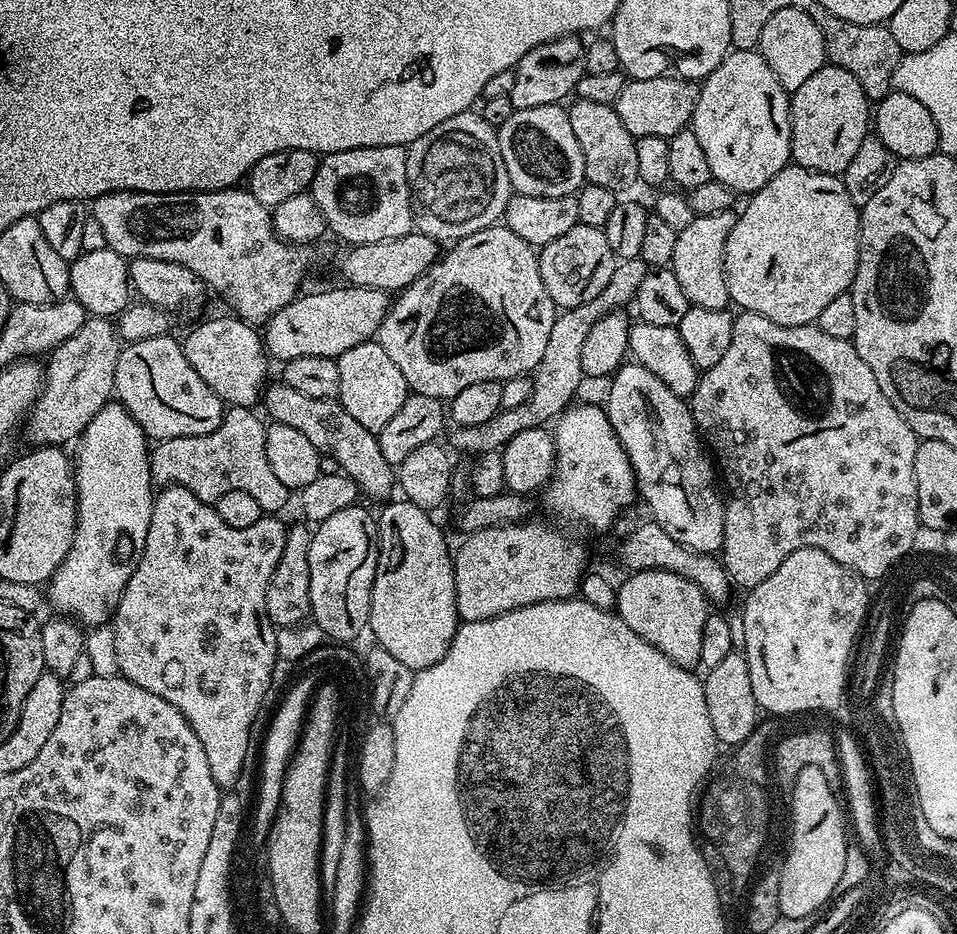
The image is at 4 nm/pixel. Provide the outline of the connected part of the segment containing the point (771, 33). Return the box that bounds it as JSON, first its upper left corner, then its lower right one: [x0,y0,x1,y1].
[758,8,826,94]

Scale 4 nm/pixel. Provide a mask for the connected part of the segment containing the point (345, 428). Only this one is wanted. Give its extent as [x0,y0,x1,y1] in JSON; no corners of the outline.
[262,382,394,502]

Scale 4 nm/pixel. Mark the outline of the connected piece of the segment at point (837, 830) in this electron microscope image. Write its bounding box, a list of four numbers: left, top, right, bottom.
[780,766,850,916]

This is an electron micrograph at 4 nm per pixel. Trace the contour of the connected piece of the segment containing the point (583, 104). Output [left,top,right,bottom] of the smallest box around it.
[568,98,639,194]

